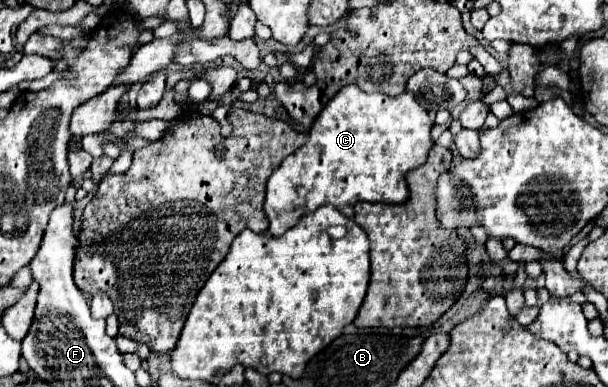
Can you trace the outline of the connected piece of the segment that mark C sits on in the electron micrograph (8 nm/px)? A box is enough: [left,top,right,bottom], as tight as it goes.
[264,84,434,236]

